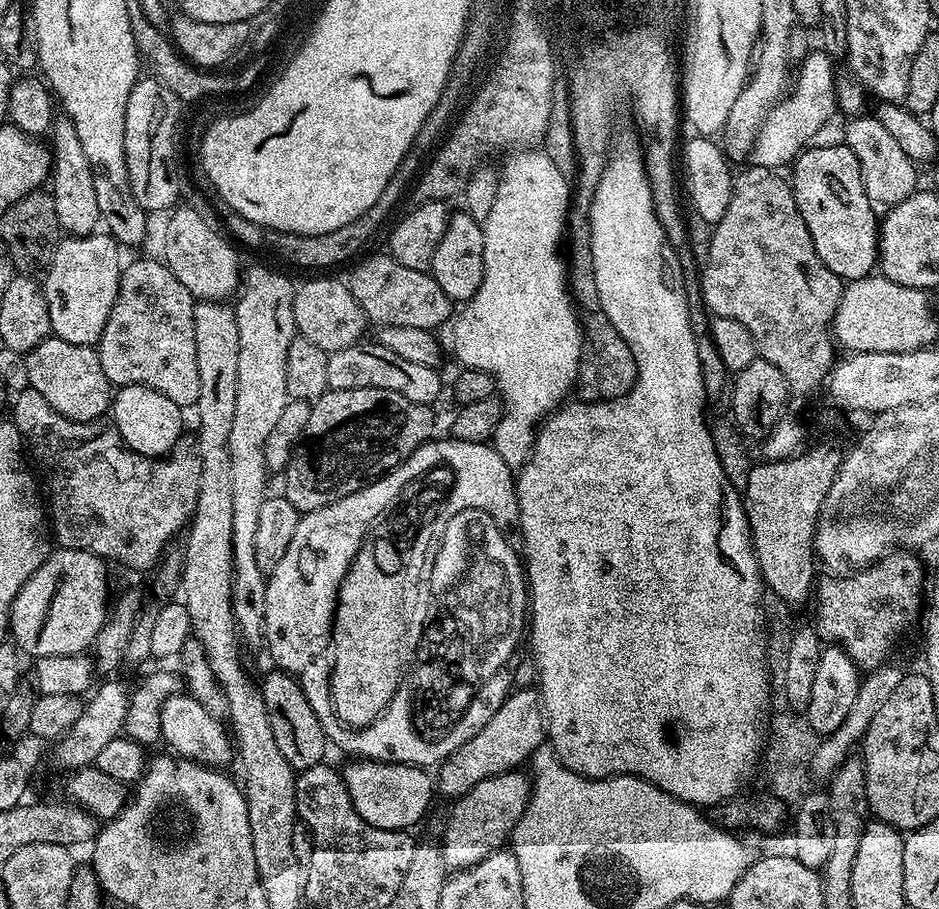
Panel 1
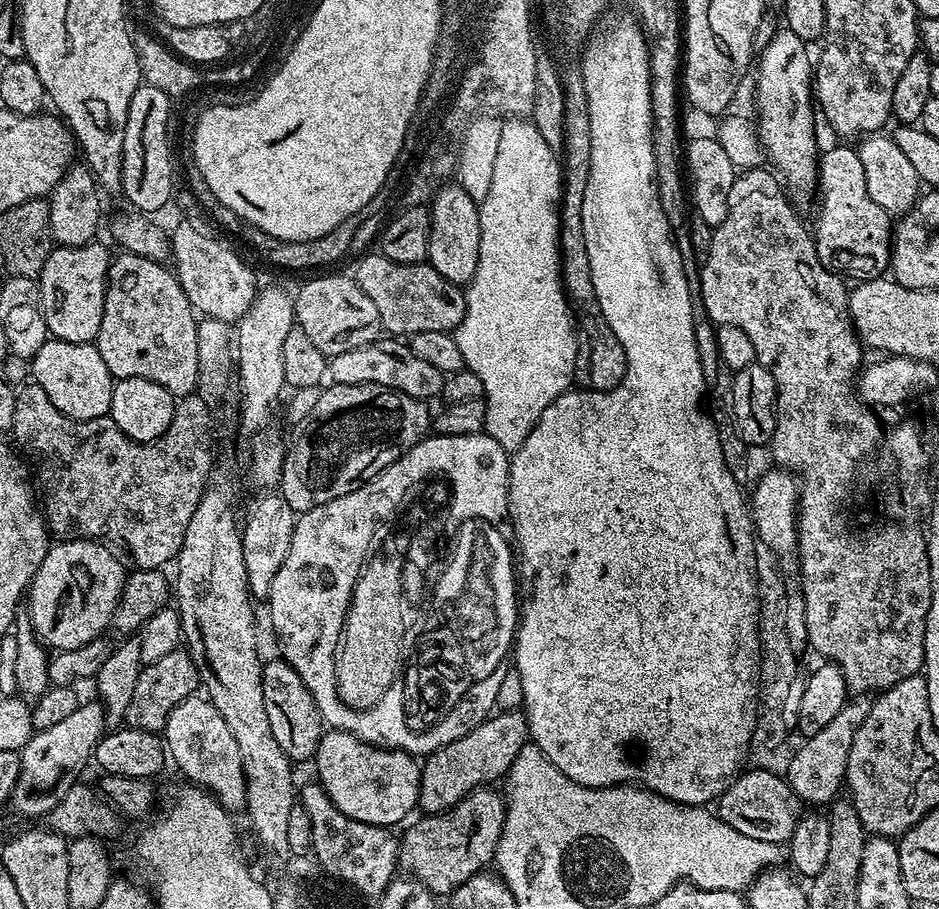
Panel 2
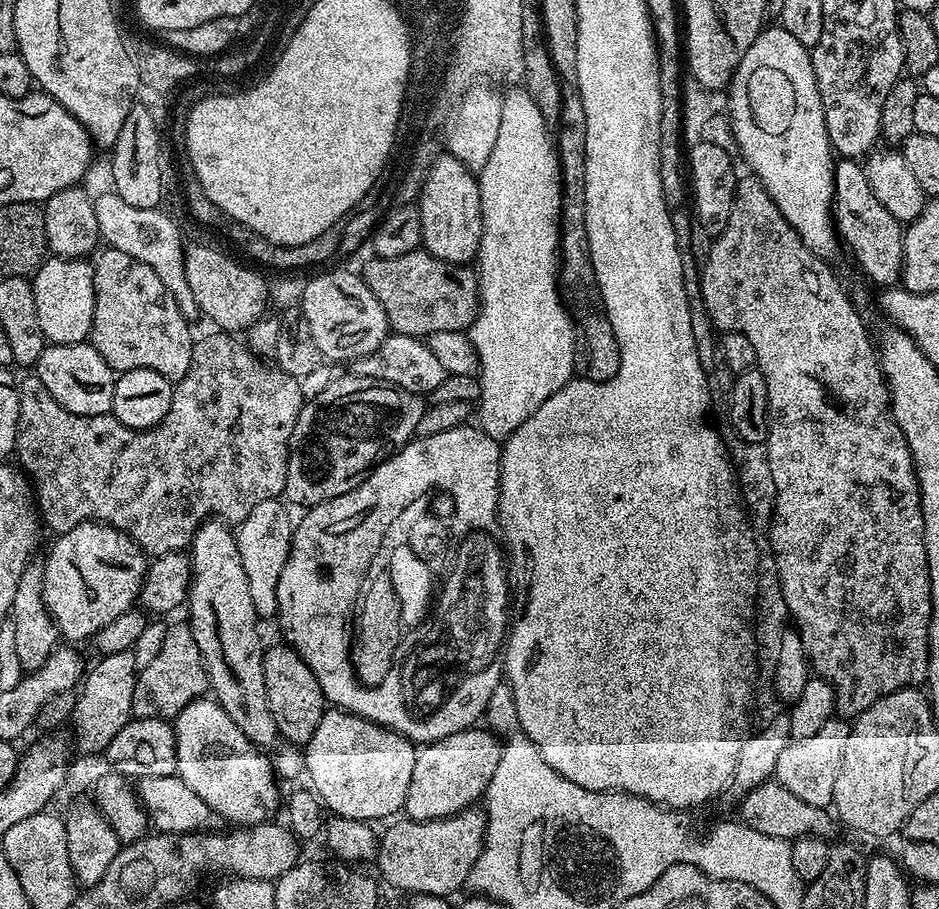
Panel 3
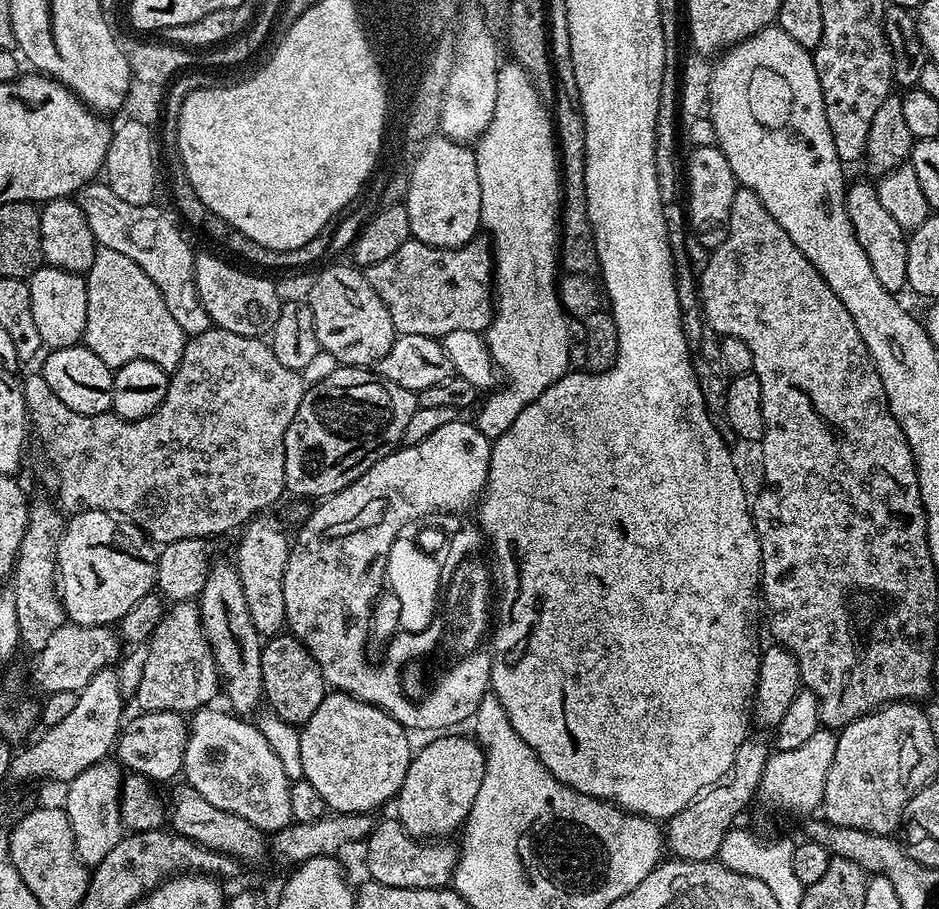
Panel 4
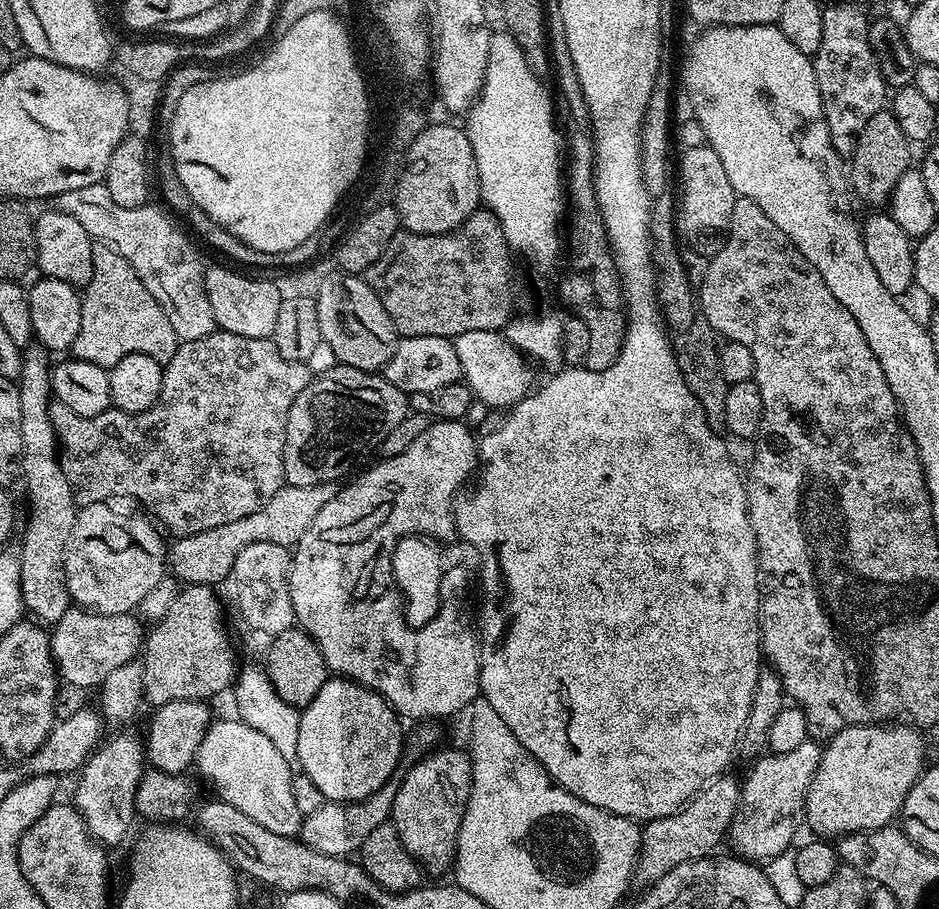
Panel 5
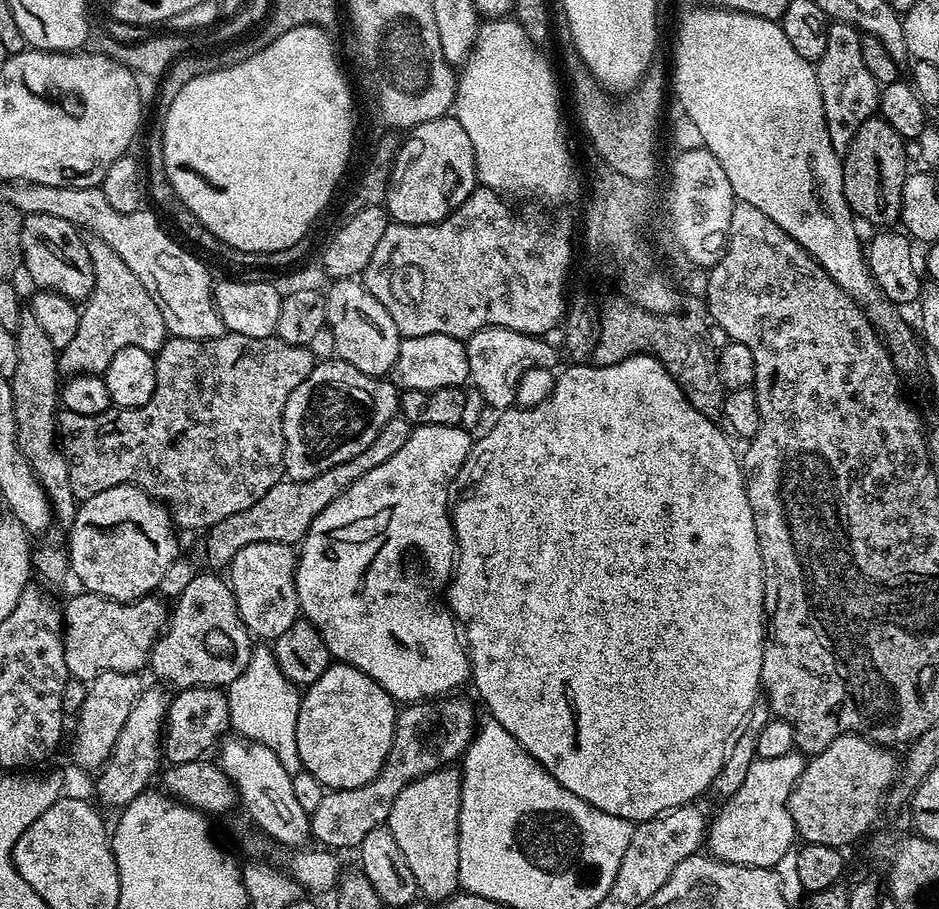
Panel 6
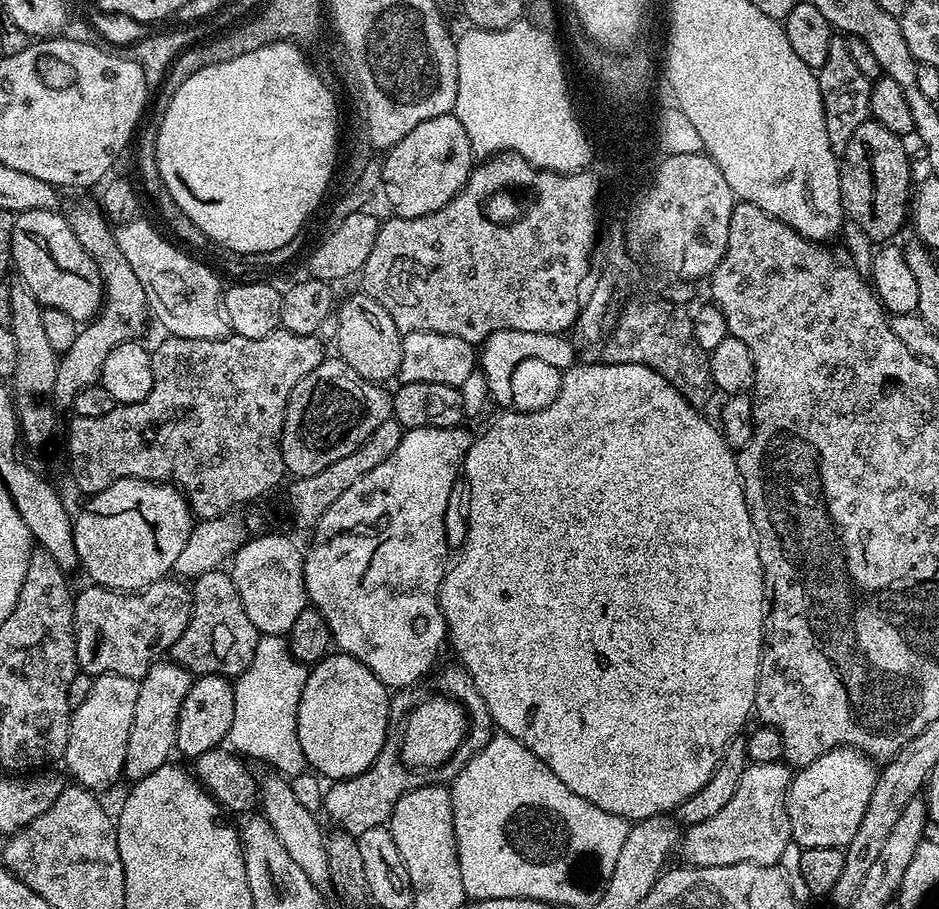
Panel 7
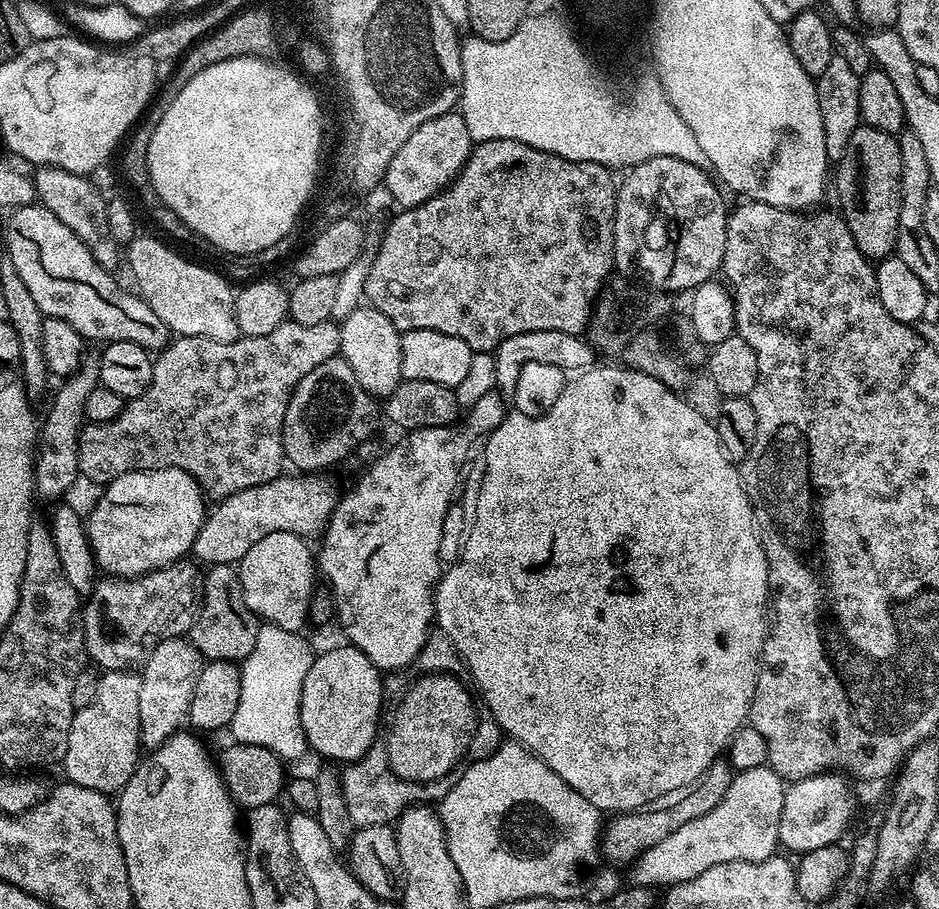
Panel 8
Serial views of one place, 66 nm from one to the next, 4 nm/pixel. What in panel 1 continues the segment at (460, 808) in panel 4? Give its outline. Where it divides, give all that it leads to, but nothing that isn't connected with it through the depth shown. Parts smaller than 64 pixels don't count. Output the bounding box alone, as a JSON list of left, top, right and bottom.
[434,688,546,798]

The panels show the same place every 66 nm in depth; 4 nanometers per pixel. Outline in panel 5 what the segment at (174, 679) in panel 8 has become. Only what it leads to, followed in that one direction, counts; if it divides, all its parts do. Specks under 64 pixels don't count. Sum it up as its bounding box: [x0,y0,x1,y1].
[74,732,146,848]

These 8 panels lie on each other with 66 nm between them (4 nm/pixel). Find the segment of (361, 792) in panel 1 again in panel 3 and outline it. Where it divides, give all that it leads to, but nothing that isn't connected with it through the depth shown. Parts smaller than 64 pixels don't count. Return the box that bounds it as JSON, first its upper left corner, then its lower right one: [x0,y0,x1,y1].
[303,706,417,822]

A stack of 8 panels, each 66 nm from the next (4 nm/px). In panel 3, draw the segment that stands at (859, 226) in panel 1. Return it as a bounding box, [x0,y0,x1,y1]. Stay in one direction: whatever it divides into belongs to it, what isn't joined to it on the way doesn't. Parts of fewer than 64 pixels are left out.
[834,158,904,286]

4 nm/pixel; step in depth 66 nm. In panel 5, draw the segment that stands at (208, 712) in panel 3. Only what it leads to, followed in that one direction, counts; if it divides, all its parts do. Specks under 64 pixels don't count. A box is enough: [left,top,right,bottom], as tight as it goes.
[194,719,302,837]

